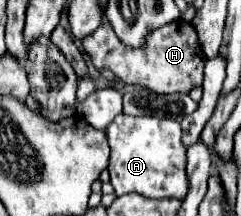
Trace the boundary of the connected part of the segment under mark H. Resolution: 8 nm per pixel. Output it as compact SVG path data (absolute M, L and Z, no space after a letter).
M179 19L173 21L157 31L153 31L147 39L147 45L141 49L129 49L125 47L109 23L101 23L97 31L83 39L83 47L87 55L91 57L93 65L101 69L109 69L115 73L117 79L131 85L147 87L153 93L189 93L195 87L201 87L203 83L203 67L205 67L205 53L201 51L197 33L193 31L193 25Z

